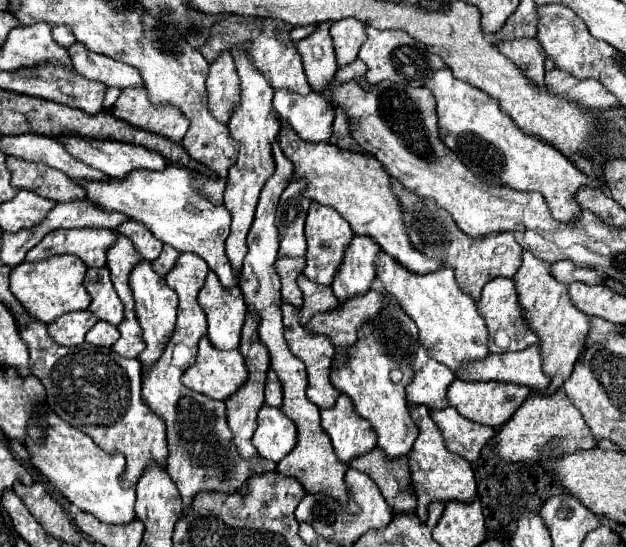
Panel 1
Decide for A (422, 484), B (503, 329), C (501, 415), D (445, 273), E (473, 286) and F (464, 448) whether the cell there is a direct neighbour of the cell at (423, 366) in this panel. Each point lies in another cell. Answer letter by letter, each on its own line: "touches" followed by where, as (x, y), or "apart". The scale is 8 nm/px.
A: touches (419, 404)
B: apart
C: touches (447, 390)
D: touches (436, 359)
E: apart
F: touches (440, 408)

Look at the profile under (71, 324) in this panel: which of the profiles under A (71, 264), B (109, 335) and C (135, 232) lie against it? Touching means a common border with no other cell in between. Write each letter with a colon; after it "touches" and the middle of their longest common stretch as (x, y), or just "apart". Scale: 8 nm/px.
A: touches (67, 313)
B: touches (89, 329)
C: apart

